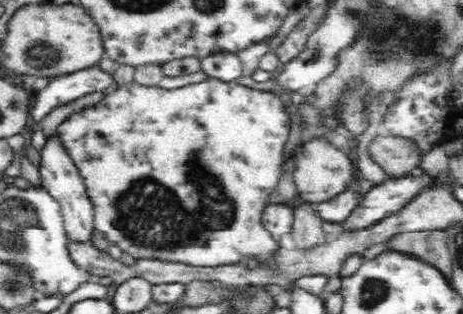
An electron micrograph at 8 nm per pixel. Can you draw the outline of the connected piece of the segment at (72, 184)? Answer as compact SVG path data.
M58 132L46 140L40 154L41 162L38 170L41 175L41 184L61 205L67 238L71 241L91 241L94 231L93 204L87 196L84 178L80 175L75 161L67 152Z

